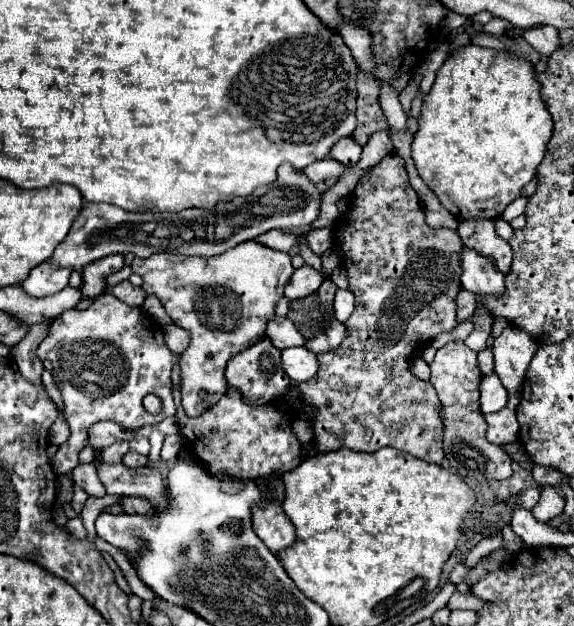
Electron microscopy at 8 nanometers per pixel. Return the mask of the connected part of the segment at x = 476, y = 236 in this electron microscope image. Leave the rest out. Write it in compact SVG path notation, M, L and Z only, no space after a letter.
M464 220L458 226L464 246L476 250L480 256L494 260L494 266L506 274L512 260L512 248L496 234L494 220Z

